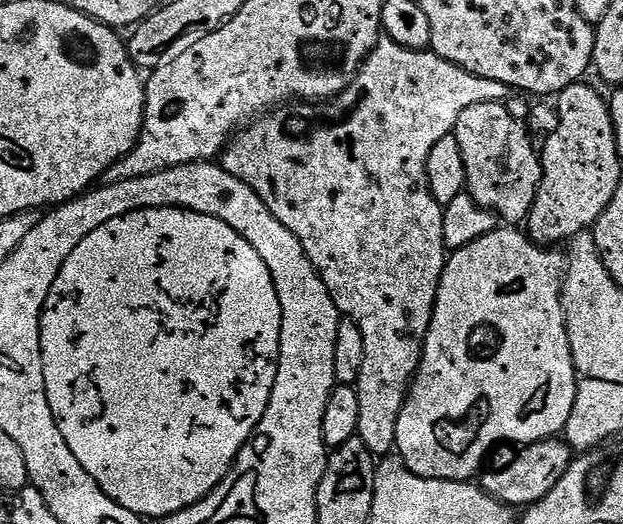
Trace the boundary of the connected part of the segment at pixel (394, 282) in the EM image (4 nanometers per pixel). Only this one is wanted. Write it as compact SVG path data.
M382 37L377 47L370 52L361 69L358 70L356 79L348 90L340 95L341 115L328 122L320 118L309 104L301 104L294 114L288 114L288 109L281 108L276 112L270 112L244 127L240 132L229 139L228 146L220 155L219 164L231 176L243 180L250 188L271 208L271 212L303 244L303 252L311 260L311 264L321 273L323 284L327 284L327 292L331 292L331 300L335 300L338 310L352 322L357 322L363 332L363 372L359 372L357 381L357 395L359 396L359 428L357 437L367 444L367 448L375 456L389 456L394 453L397 441L395 440L395 428L399 424L399 412L403 408L406 396L409 395L409 383L412 382L421 363L421 349L425 347L425 337L429 331L429 325L433 319L433 309L437 303L437 289L441 283L441 274L445 270L447 251L443 240L443 207L431 196L431 188L427 184L427 156L431 156L431 148L443 140L443 136L454 133L457 128L459 116L467 112L475 104L487 104L488 102L508 103L511 91L507 84L499 84L499 80L487 80L483 76L475 76L447 60L443 60L438 54L428 49L412 50L406 46L400 46L394 38Z

